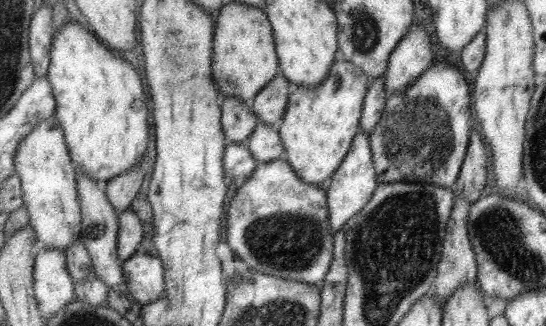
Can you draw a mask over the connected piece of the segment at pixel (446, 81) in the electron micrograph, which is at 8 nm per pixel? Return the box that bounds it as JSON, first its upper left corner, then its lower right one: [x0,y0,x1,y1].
[368,60,490,204]

